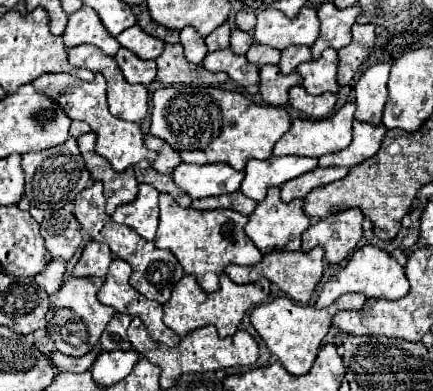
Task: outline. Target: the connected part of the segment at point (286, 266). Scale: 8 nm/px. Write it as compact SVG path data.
M316 246L314 250L310 252L302 252L302 250L296 250L296 252L270 252L270 254L264 254L262 262L254 264L254 266L228 266L224 272L236 282L236 284L250 284L250 282L256 282L260 278L268 278L272 284L276 284L288 298L296 300L296 302L308 302L322 278L322 272L324 272L324 262L322 262L322 256L324 256L324 250L320 246Z

